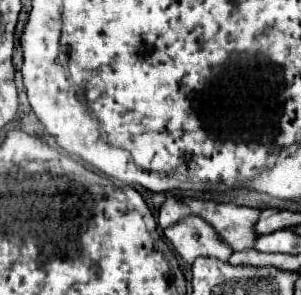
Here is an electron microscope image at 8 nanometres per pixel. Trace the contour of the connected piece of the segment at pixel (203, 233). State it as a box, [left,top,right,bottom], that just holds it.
[165,216,233,264]

